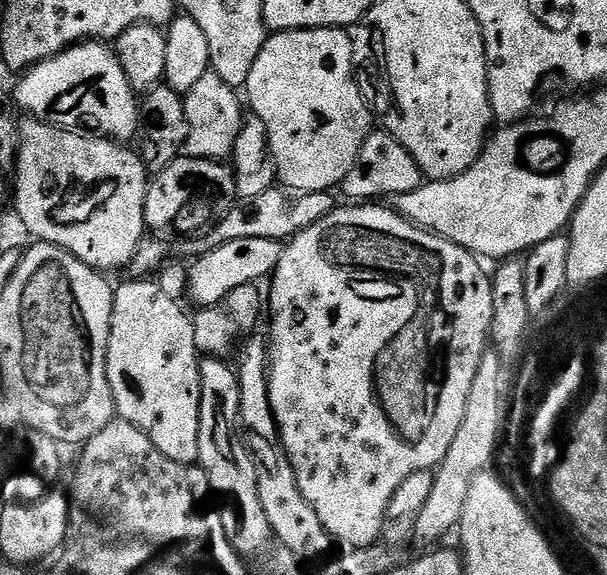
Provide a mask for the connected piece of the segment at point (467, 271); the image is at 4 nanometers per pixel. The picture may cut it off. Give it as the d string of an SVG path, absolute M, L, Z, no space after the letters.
M349 203L346 209L335 207L326 217L319 219L319 223L311 223L311 227L289 238L278 265L272 271L268 282L269 293L267 289L269 398L281 436L281 446L285 448L285 454L295 471L299 491L303 491L303 499L315 507L319 523L323 523L334 542L342 541L345 547L354 549L376 545L382 540L387 529L389 504L395 491L403 487L403 479L407 479L407 475L415 475L415 471L436 470L447 451L451 451L451 443L455 443L455 435L467 411L467 395L471 395L471 383L475 383L475 375L481 360L487 356L487 346L491 341L489 328L493 314L493 282L490 274L485 274L481 266L484 264L463 247L412 225L392 207L385 206L384 209L381 205L384 204Z

